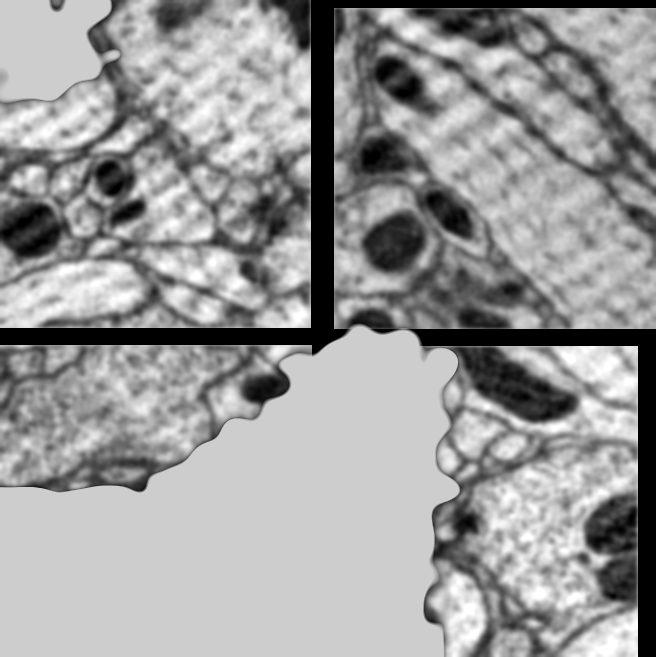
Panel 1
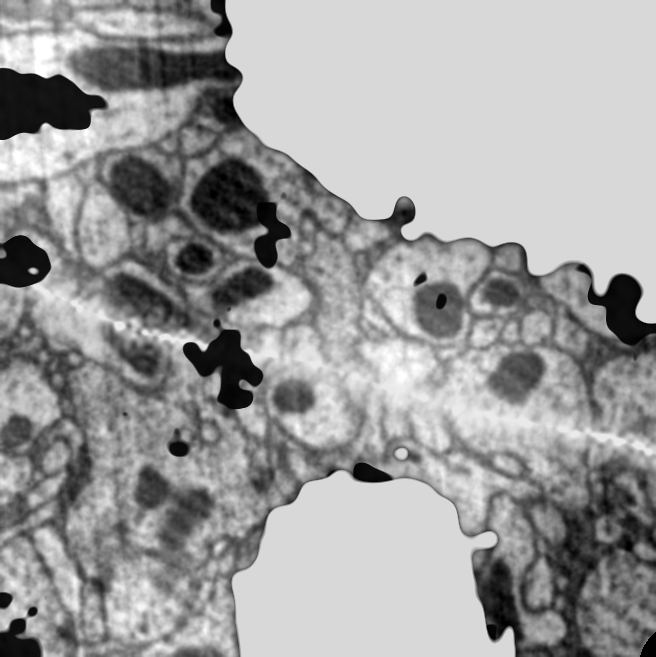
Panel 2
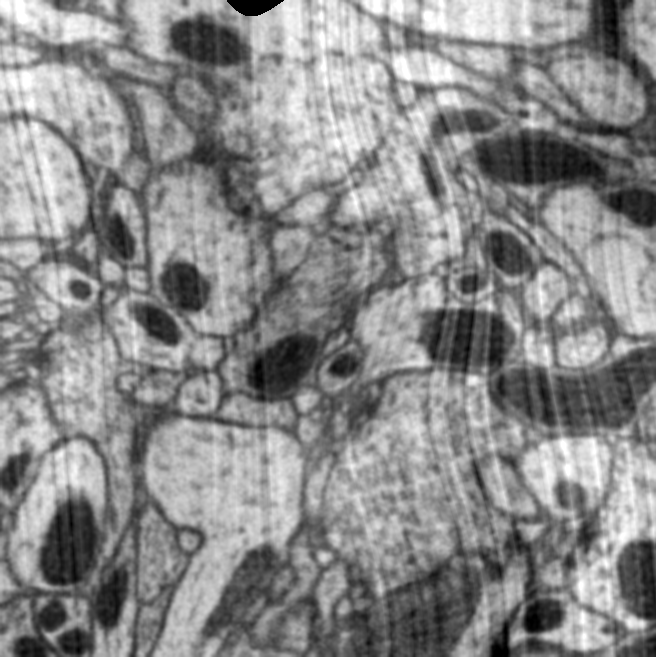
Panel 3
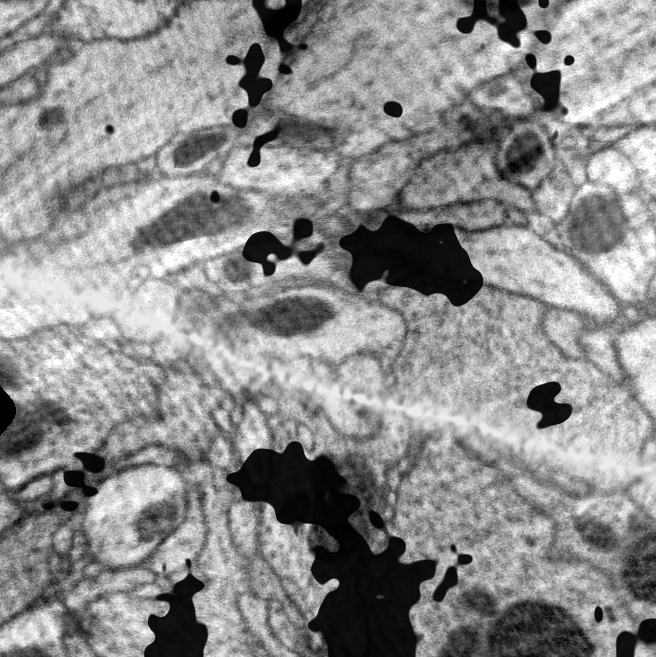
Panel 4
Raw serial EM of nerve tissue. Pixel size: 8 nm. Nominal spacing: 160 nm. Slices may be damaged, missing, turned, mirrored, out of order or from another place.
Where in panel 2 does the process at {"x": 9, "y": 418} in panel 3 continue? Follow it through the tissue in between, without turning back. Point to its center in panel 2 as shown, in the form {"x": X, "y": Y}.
{"x": 540, "y": 591}

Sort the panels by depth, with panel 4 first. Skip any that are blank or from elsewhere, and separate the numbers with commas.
4, 1, 2, 3

